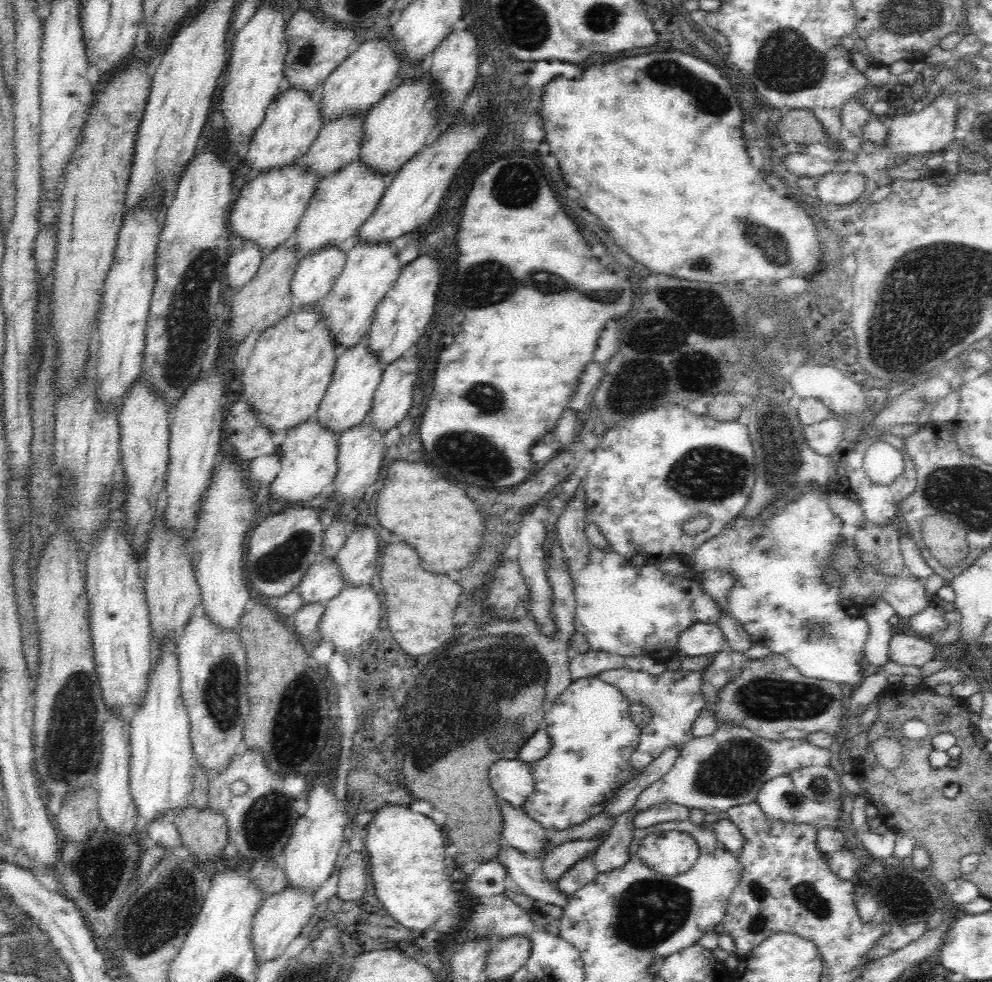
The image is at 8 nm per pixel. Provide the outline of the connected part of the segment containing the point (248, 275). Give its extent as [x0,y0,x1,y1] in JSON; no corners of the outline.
[226,239,261,292]

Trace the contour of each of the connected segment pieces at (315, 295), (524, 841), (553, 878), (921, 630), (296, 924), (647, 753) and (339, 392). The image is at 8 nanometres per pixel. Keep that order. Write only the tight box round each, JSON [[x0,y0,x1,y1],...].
[[289,247,346,310],[497,798,547,858],[542,836,600,883],[903,595,945,637],[250,887,314,966],[597,663,710,773],[316,337,381,438]]

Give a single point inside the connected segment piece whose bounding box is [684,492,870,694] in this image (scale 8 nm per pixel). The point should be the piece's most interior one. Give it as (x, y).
(782, 598)

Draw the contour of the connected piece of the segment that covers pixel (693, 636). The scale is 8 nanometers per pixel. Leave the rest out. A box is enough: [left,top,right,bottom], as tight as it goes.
[676,622,726,656]

